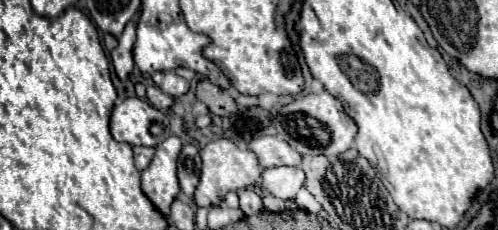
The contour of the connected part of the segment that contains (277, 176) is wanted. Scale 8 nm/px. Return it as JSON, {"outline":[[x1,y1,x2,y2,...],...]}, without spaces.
{"outline":[[270,167,262,171,262,185,274,197,294,199,304,187,304,171,300,167]]}

